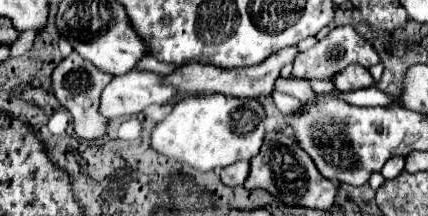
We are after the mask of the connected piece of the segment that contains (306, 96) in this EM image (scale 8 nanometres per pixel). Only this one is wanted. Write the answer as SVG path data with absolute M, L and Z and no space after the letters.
M281 76L275 82L275 90L289 94L303 104L313 102L316 98L316 93L312 90L310 84L306 80L283 78Z

